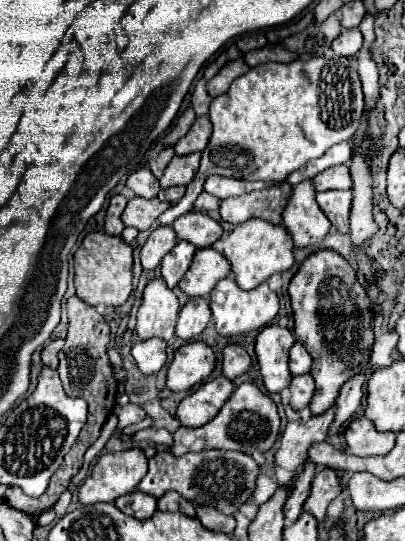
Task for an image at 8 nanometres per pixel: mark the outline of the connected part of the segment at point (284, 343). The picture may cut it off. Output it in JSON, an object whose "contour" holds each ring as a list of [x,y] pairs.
{"contour":[[[271,324],[261,330],[255,342],[255,352],[263,376],[263,384],[269,392],[281,392],[291,382],[289,372],[289,350],[295,342],[295,336],[289,328]]]}

